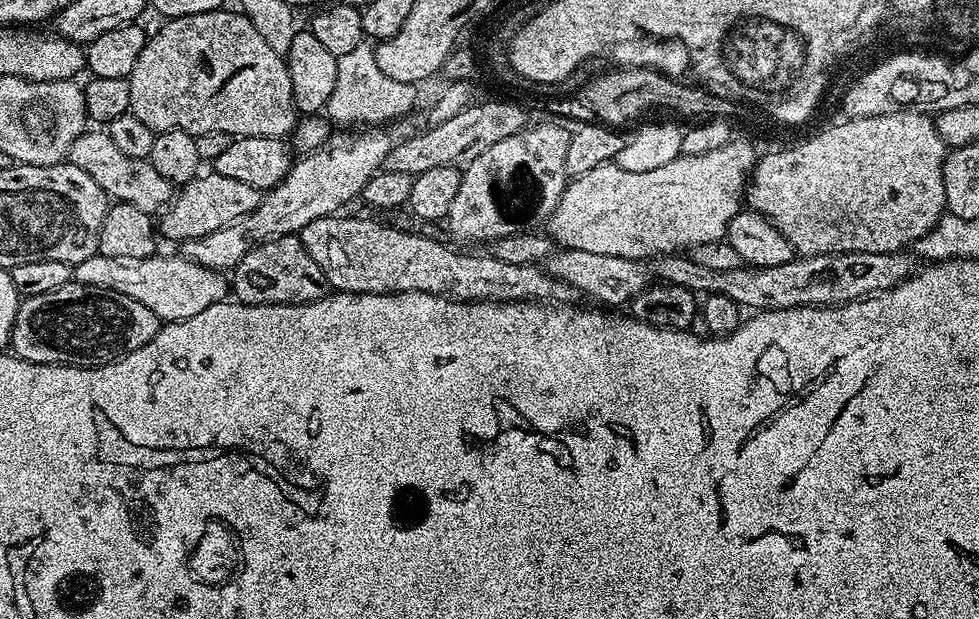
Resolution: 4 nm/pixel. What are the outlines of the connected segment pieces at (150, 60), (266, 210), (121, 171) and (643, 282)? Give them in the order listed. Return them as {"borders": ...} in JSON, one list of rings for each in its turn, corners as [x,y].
{"borders":[[[[243,11],[228,12],[207,12],[206,14],[190,14],[182,18],[168,18],[163,21],[164,25],[156,33],[149,35],[142,46],[142,54],[138,54],[138,62],[134,62],[134,70],[126,78],[130,86],[130,111],[141,122],[146,122],[150,130],[154,133],[165,132],[166,130],[182,130],[192,136],[201,136],[211,132],[221,132],[230,137],[238,136],[275,136],[284,138],[291,133],[298,123],[298,113],[294,100],[294,90],[290,86],[290,74],[285,57],[281,53],[270,50],[266,38],[254,30],[254,22],[250,22]]],[[[392,122],[375,130],[360,130],[357,136],[334,136],[321,148],[301,155],[286,178],[261,195],[260,205],[250,210],[250,214],[230,222],[230,226],[222,226],[222,230],[214,230],[214,234],[183,241],[182,255],[207,268],[232,270],[252,248],[279,236],[295,236],[310,226],[310,222],[339,213],[343,209],[340,207],[350,203],[355,196],[357,199],[366,182],[384,168],[386,154],[413,135],[414,128],[404,123],[408,122]]],[[[86,130],[74,142],[70,153],[70,163],[78,166],[78,170],[86,170],[94,182],[98,182],[100,191],[104,192],[113,201],[130,206],[138,206],[138,210],[146,210],[149,214],[159,214],[172,202],[174,186],[154,166],[142,158],[126,158],[107,131],[92,132]]],[[[563,248],[553,251],[552,255],[546,261],[546,271],[549,276],[556,280],[566,282],[571,288],[576,289],[577,293],[593,296],[596,301],[604,306],[612,306],[608,304],[624,304],[636,299],[636,295],[643,292],[649,287],[650,275],[647,267],[639,260],[631,260],[630,258],[618,258],[610,254],[590,254],[587,250],[574,250],[573,248]]]]}

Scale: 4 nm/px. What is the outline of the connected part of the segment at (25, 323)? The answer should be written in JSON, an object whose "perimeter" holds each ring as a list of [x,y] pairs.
{"perimeter":[[[73,282],[50,290],[50,294],[25,296],[19,301],[10,348],[24,360],[39,364],[109,364],[149,344],[161,326],[162,321],[142,302]]]}

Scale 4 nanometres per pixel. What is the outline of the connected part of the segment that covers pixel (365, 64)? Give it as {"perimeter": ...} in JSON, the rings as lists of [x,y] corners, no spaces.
{"perimeter":[[[371,43],[359,44],[354,46],[354,50],[350,50],[350,54],[338,56],[336,65],[338,78],[334,82],[334,94],[330,94],[330,102],[326,109],[329,121],[372,126],[407,117],[404,115],[415,106],[417,85],[397,82],[395,78],[382,74]]]}

